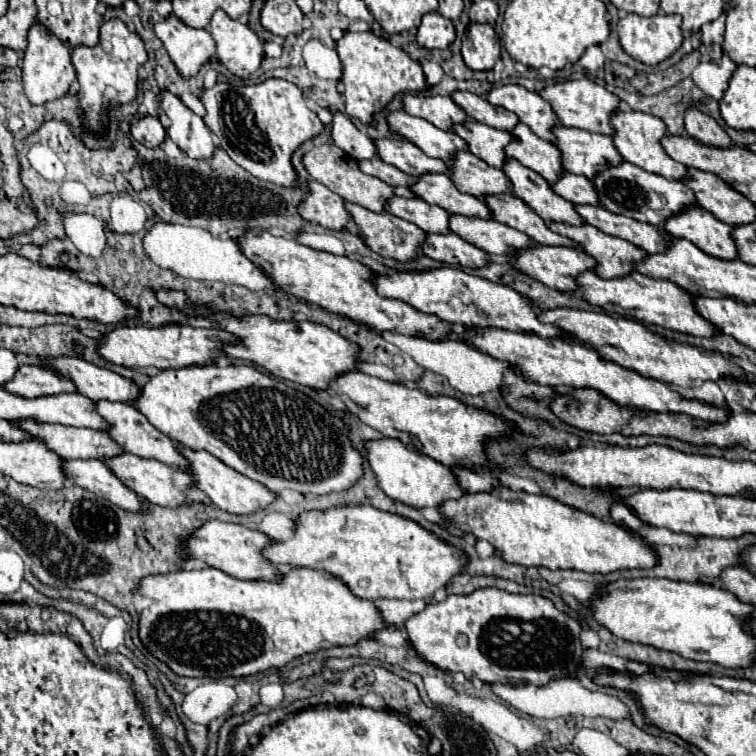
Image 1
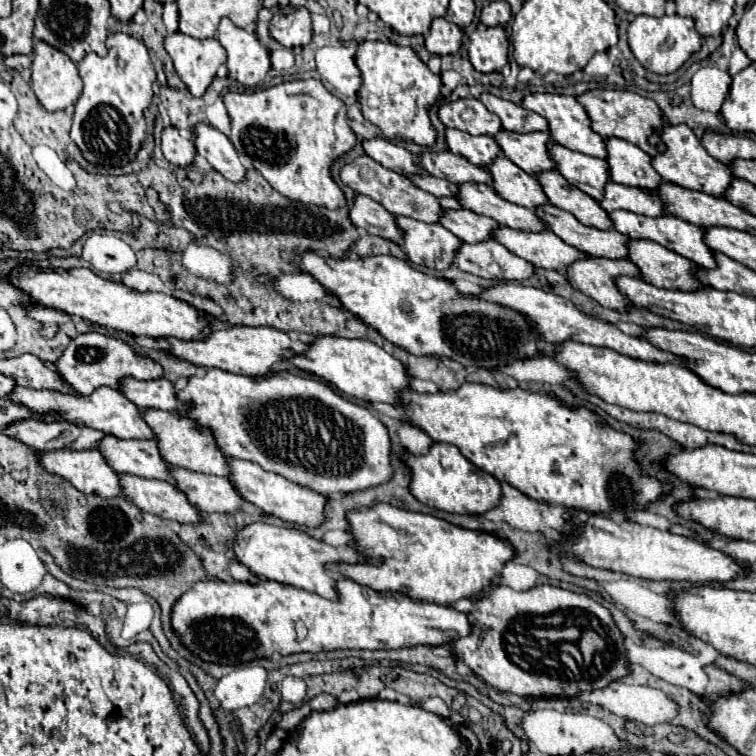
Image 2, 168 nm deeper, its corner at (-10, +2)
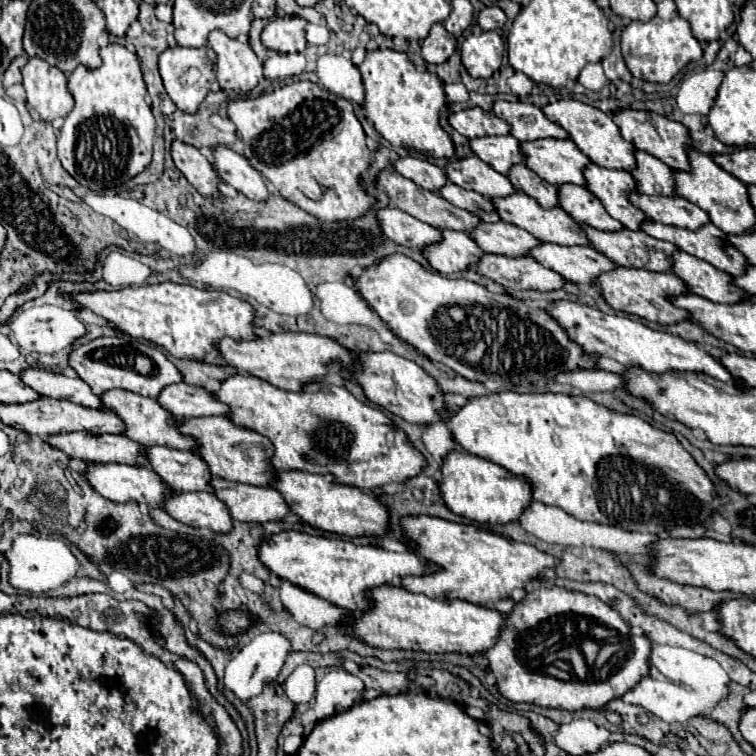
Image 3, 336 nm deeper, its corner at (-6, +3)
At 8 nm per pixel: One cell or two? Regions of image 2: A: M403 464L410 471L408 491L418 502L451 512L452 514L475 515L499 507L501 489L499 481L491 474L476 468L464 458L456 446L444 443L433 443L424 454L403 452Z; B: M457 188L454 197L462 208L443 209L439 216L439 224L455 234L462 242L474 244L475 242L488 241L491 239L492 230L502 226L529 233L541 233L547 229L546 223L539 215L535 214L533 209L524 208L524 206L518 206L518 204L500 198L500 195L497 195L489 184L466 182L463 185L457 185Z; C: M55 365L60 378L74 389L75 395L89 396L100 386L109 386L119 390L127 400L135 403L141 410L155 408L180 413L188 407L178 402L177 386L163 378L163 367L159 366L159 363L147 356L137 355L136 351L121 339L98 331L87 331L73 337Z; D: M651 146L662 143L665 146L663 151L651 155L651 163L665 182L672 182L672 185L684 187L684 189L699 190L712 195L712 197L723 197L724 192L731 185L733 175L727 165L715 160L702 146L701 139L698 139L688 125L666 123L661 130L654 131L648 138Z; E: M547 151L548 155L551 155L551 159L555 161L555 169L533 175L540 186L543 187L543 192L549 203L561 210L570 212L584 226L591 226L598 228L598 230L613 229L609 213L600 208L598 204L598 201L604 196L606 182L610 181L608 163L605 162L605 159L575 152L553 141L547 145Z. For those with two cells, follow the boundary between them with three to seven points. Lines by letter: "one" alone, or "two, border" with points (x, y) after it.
A: one
B: two, border (462, 207), (491, 217), (499, 226)
C: two, border (162, 377), (140, 380), (135, 377), (125, 376), (118, 383), (117, 389)
D: one
E: two, border (555, 168), (570, 183), (597, 201)

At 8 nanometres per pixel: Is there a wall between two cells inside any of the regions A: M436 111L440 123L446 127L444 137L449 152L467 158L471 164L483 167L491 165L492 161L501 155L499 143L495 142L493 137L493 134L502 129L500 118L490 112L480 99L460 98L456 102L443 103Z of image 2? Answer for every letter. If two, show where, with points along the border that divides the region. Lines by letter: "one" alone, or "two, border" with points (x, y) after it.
A: two, border (446, 128), (457, 128), (467, 133), (489, 134), (492, 136)

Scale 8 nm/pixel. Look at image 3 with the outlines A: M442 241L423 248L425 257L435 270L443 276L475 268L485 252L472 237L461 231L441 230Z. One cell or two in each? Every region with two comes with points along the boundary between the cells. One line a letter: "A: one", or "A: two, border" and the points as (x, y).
A: one

